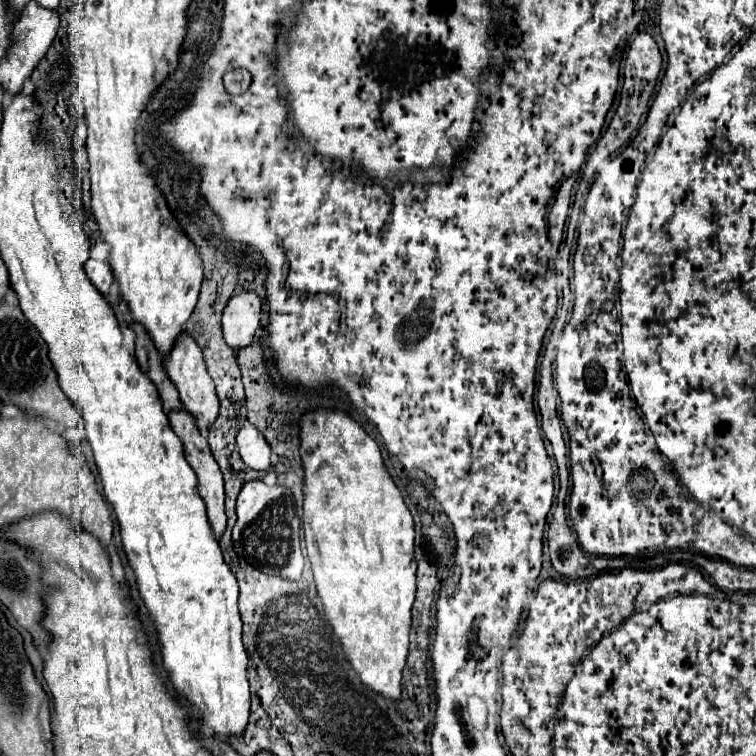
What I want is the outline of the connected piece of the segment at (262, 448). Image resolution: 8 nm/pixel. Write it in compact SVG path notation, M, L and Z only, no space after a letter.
M243 426L237 434L237 446L243 462L253 470L269 470L271 468L271 448L253 426Z

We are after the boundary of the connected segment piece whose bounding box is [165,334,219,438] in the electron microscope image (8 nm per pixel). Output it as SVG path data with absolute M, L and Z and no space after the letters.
M189 334L181 336L181 340L177 342L177 348L173 348L173 352L169 354L165 366L167 366L167 374L169 374L171 382L179 390L179 398L183 402L183 408L199 422L199 428L201 428L203 436L207 438L209 428L213 426L213 422L217 420L217 414L219 414L219 398L215 394L215 384L213 384L211 376L207 374L203 354L201 354L199 346L195 344L195 340Z

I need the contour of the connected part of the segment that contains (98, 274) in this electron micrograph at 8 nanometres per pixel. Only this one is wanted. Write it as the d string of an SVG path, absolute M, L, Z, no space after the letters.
M89 258L87 262L85 262L85 272L87 272L87 276L91 278L93 286L105 296L105 294L109 292L111 282L113 282L113 274L111 274L109 264L107 264L107 262L99 262L99 260Z

